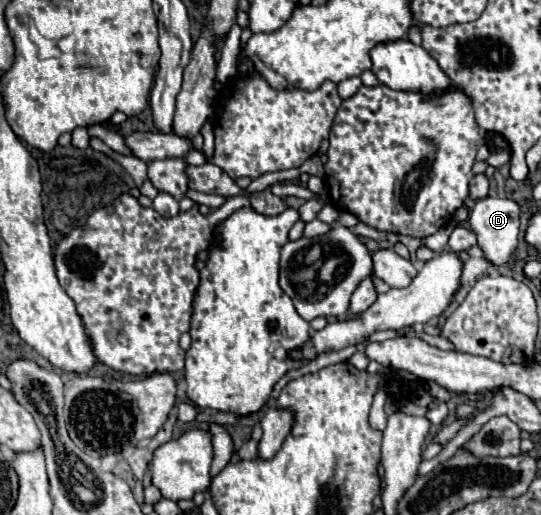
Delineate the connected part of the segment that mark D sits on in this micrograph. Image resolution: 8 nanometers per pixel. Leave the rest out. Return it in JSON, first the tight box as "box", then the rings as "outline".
{"box":[470,198,520,264],"outline":[[[482,198],[476,202],[476,206],[470,212],[470,226],[476,234],[478,246],[482,248],[484,258],[494,264],[506,264],[512,260],[514,250],[518,246],[518,234],[520,234],[520,204],[508,198]]]}

